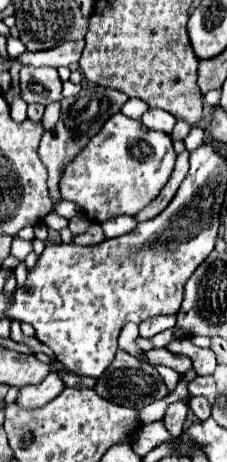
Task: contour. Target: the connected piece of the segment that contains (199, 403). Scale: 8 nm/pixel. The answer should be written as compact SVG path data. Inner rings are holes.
M193 397L191 409L193 409L193 413L195 413L201 421L205 421L205 419L211 417L211 405L209 405L209 401L205 401L205 397Z

